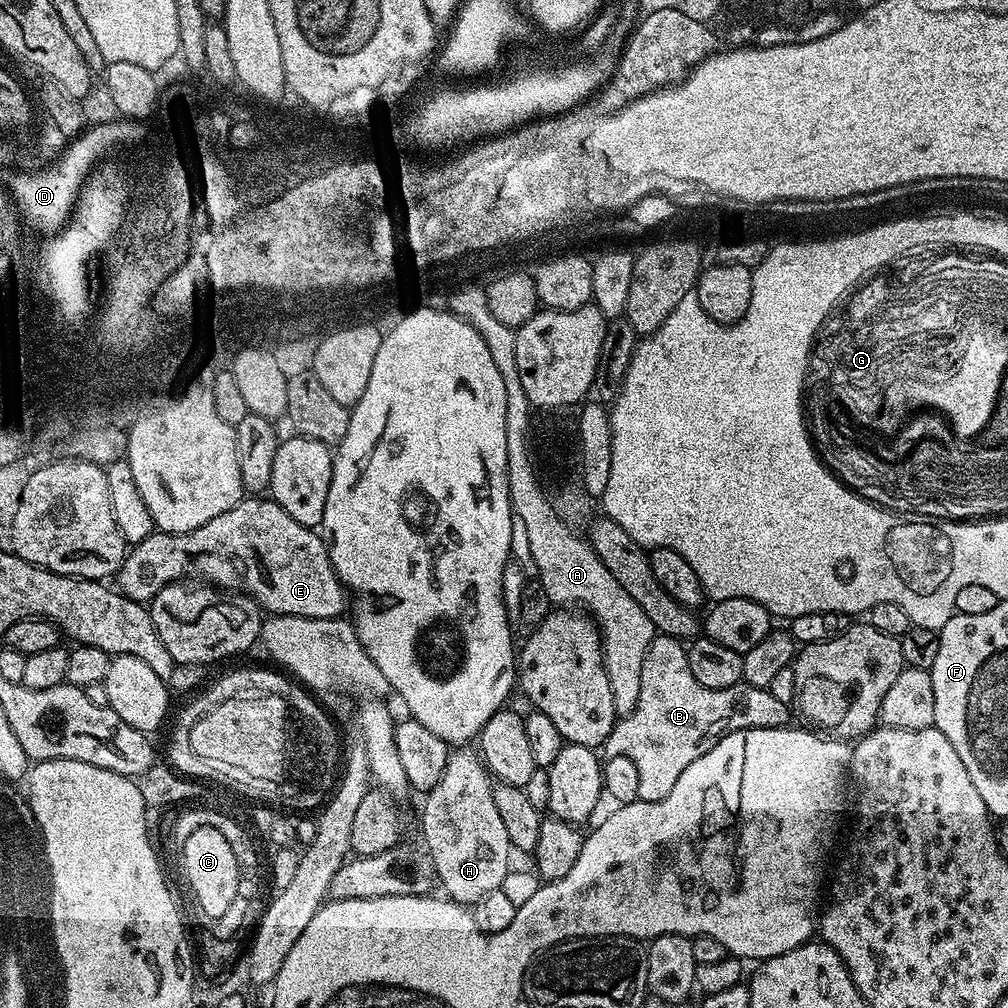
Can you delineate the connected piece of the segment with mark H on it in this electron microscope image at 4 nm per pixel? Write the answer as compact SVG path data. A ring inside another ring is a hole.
M460 746L449 751L442 778L423 797L424 809L420 812L423 847L434 858L438 884L448 891L447 899L465 906L476 904L486 894L498 890L513 863L514 849L495 805L493 787L494 777L479 751Z

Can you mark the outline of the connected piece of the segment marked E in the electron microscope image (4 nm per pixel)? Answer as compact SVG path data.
M245 498L238 502L238 506L234 506L234 510L226 510L226 514L210 518L210 522L206 522L206 526L198 526L198 530L157 530L142 542L131 545L118 573L118 590L131 600L151 602L158 590L189 578L196 582L207 582L221 590L235 590L250 596L265 613L278 616L334 620L345 615L350 597L349 589L340 581L339 574L330 562L325 537L319 531L302 526L302 522L294 522L294 518L290 518L290 514L286 514L286 510L282 510L282 506L278 506L271 498Z

